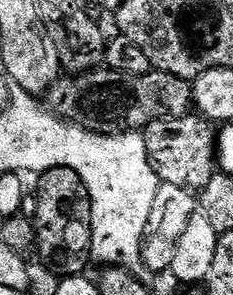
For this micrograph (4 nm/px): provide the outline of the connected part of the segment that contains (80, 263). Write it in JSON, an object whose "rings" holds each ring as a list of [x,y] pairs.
{"rings":[[[53,168],[40,174],[39,188],[34,188],[37,213],[33,220],[37,241],[35,251],[39,259],[55,277],[83,275],[91,255],[91,201],[81,177],[69,168]]]}

